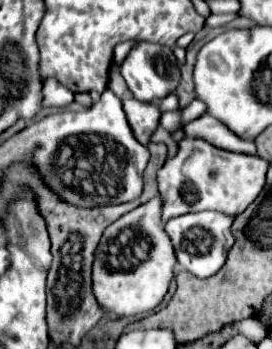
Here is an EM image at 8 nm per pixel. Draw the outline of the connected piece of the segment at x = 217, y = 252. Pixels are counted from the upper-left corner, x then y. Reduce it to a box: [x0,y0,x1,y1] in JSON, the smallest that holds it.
[165,211,235,277]

